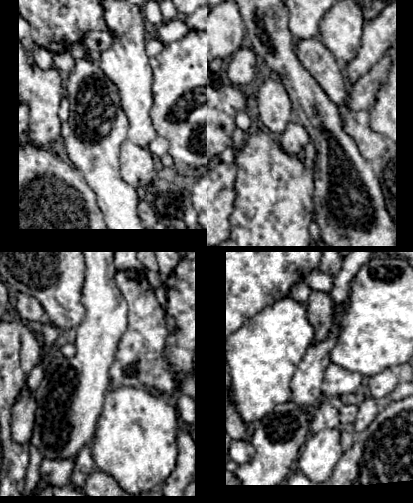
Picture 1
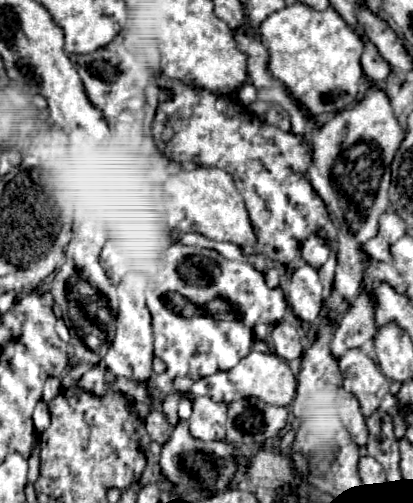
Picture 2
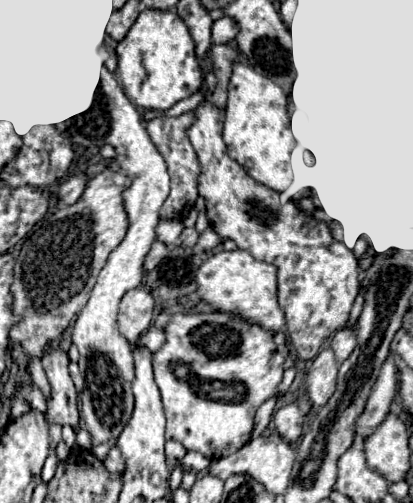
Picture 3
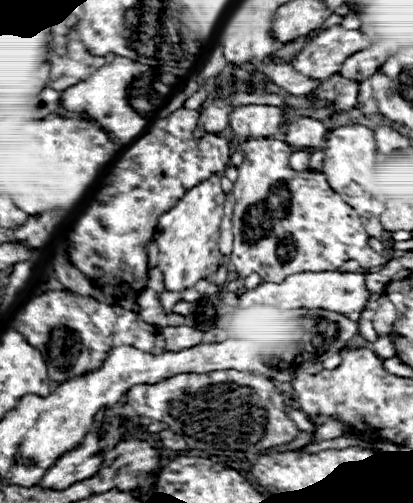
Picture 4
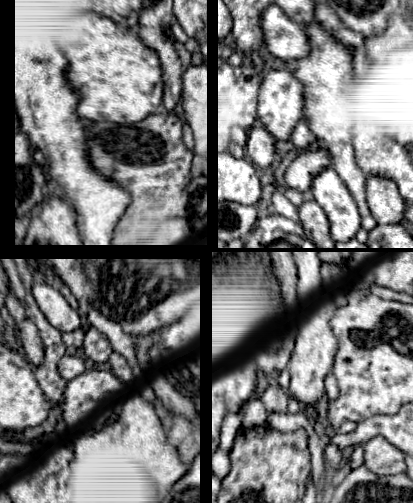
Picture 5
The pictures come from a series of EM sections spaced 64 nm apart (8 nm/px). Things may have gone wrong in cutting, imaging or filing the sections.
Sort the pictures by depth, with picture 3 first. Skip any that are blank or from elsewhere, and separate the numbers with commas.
3, 1, 2, 4, 5

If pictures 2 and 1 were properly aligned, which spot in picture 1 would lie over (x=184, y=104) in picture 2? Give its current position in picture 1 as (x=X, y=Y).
(x=238, y=301)

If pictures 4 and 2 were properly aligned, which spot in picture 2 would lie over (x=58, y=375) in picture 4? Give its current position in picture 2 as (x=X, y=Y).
(x=81, y=65)

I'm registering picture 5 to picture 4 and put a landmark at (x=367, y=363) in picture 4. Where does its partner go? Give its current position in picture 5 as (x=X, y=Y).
(x=230, y=388)

